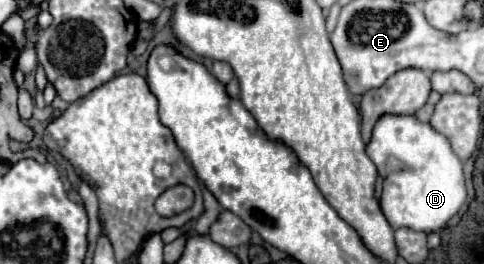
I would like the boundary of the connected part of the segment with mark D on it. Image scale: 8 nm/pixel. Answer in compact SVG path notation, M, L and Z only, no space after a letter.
M383 116L373 128L367 156L377 162L383 174L381 210L391 228L411 228L417 232L439 232L465 202L463 162L451 150L449 140L415 116Z

